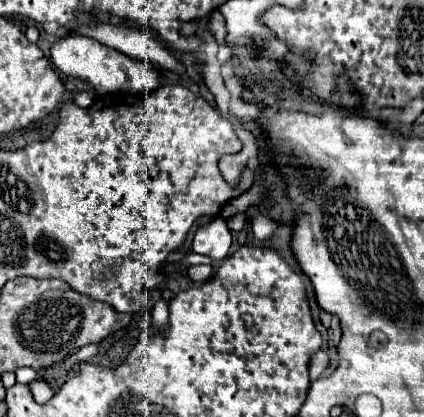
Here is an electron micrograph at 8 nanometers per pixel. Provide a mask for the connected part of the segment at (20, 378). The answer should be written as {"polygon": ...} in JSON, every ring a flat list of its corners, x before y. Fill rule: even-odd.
{"polygon":[[20,367,20,369,16,371,16,381,18,381,18,383,28,385,30,381,36,381,36,379,38,379,38,373,40,373,40,371,36,371,36,369,30,369,30,367]]}

